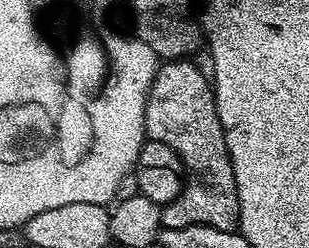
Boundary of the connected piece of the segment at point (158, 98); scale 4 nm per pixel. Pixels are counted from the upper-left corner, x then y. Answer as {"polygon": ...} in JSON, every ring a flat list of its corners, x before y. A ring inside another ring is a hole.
{"polygon":[[192,59,166,60,158,67,155,78,145,96,145,135,163,146,171,146,185,167,185,189,171,203,161,210,161,227,186,228,187,226,211,226,215,230,232,232,240,225,239,194,235,186,235,174,227,150,227,138,219,122,217,100,213,96,213,86,208,75,201,73]]}

